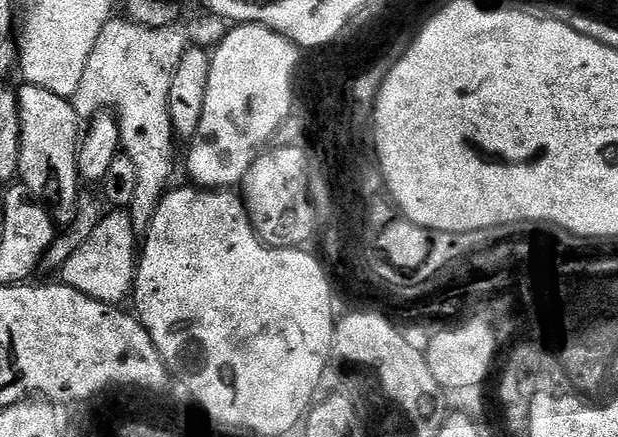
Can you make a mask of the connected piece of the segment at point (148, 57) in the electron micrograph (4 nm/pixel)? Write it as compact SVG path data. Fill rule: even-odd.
M130 18L122 19L108 20L101 30L101 38L97 38L97 46L93 46L89 62L85 62L85 75L81 78L81 86L77 86L74 96L70 97L70 102L80 118L92 118L99 112L110 110L118 120L122 155L128 156L133 166L137 166L137 190L133 193L129 211L135 231L143 234L151 225L157 206L173 184L171 175L175 172L177 137L169 118L169 85L173 82L177 62L181 62L181 54L185 54L189 41L186 27L178 23L166 24L164 28L150 28L144 24L137 24Z

